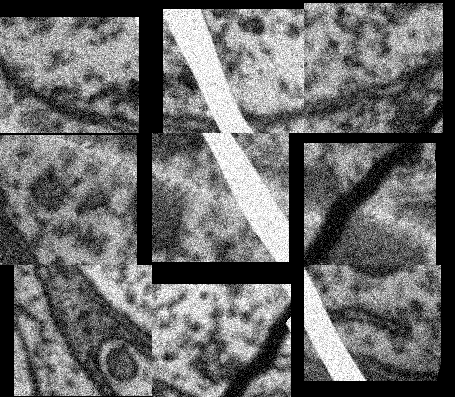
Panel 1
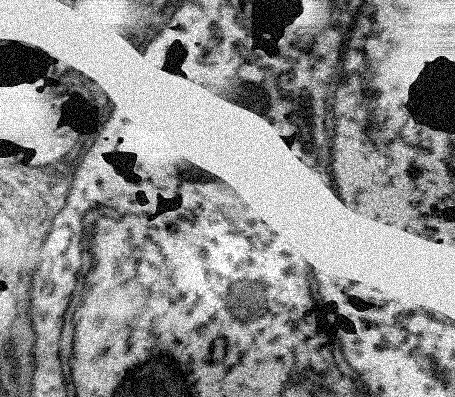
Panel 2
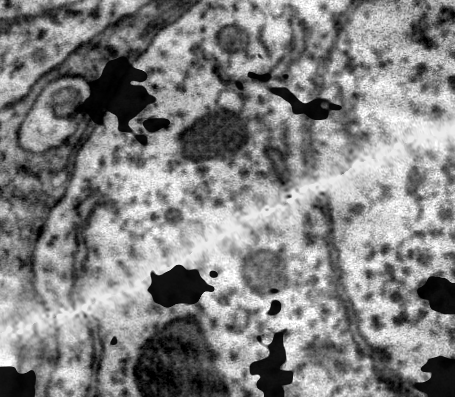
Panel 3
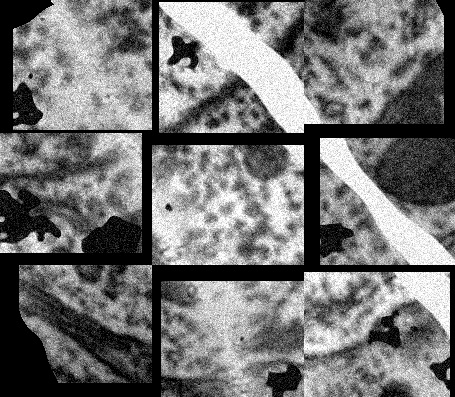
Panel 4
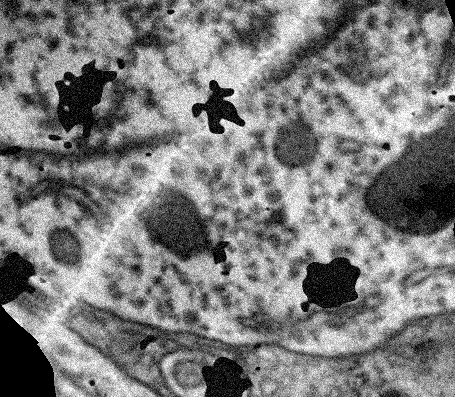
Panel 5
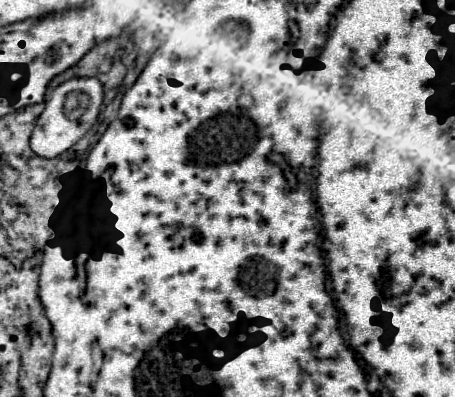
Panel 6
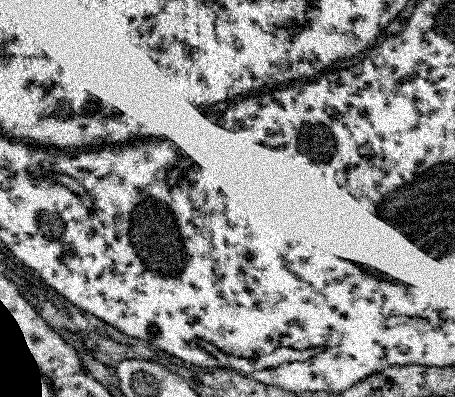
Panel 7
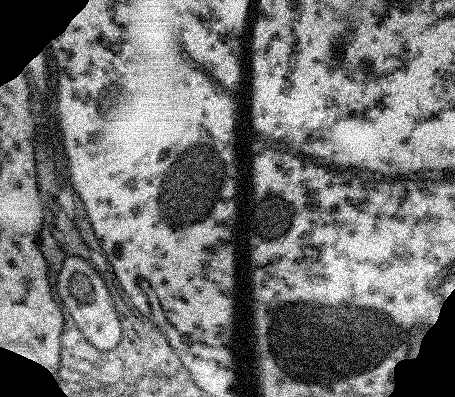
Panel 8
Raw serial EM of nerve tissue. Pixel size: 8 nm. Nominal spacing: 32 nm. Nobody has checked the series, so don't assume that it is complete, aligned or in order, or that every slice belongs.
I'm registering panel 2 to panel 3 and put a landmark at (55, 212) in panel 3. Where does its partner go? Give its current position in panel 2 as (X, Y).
(56, 220)

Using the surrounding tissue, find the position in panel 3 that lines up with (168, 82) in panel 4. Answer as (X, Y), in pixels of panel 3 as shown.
(364, 201)

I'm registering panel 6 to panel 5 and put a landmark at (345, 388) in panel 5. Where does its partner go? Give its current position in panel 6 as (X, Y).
(13, 246)

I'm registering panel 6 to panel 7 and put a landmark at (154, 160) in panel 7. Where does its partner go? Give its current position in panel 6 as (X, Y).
(293, 144)

